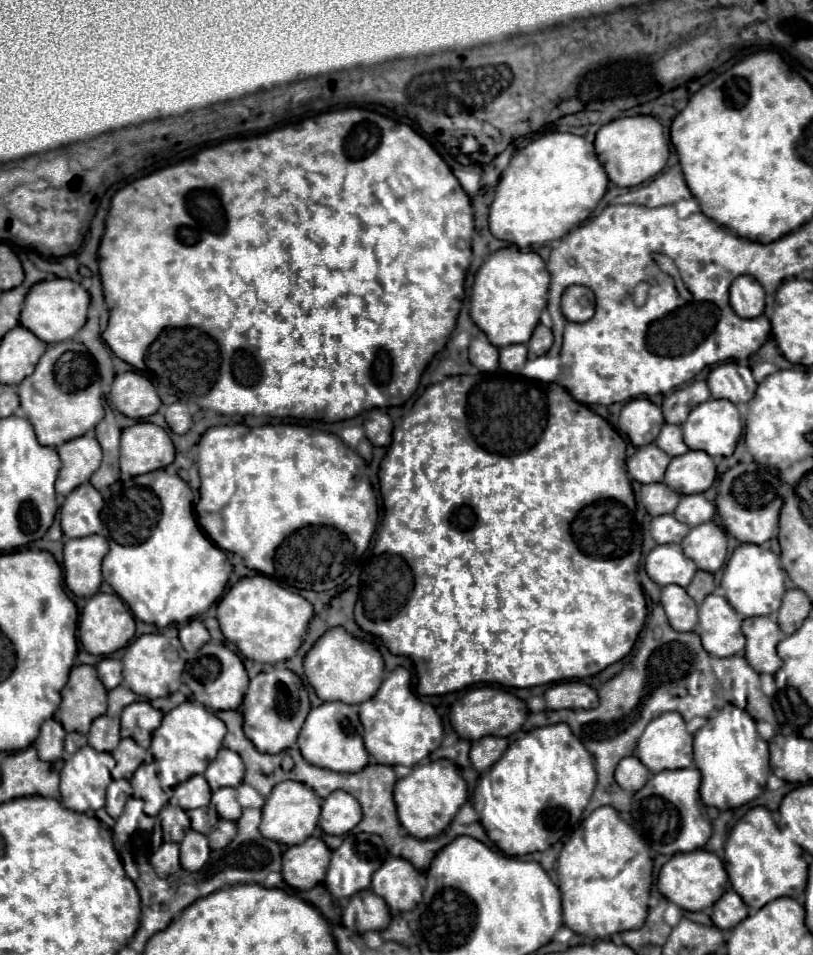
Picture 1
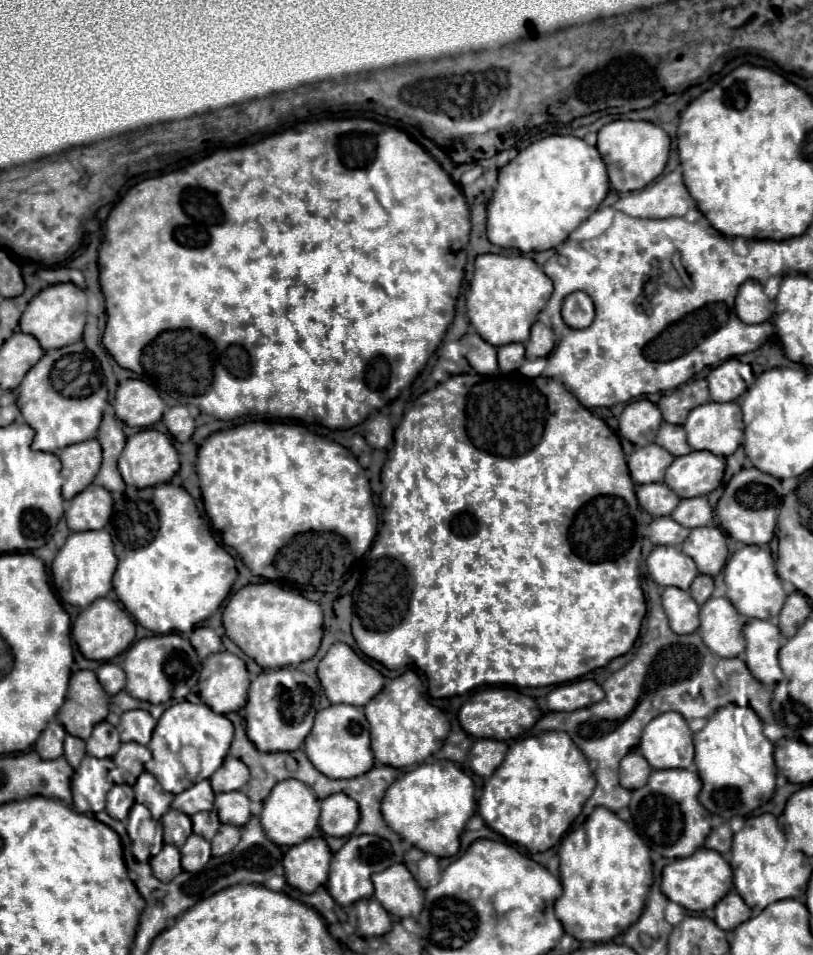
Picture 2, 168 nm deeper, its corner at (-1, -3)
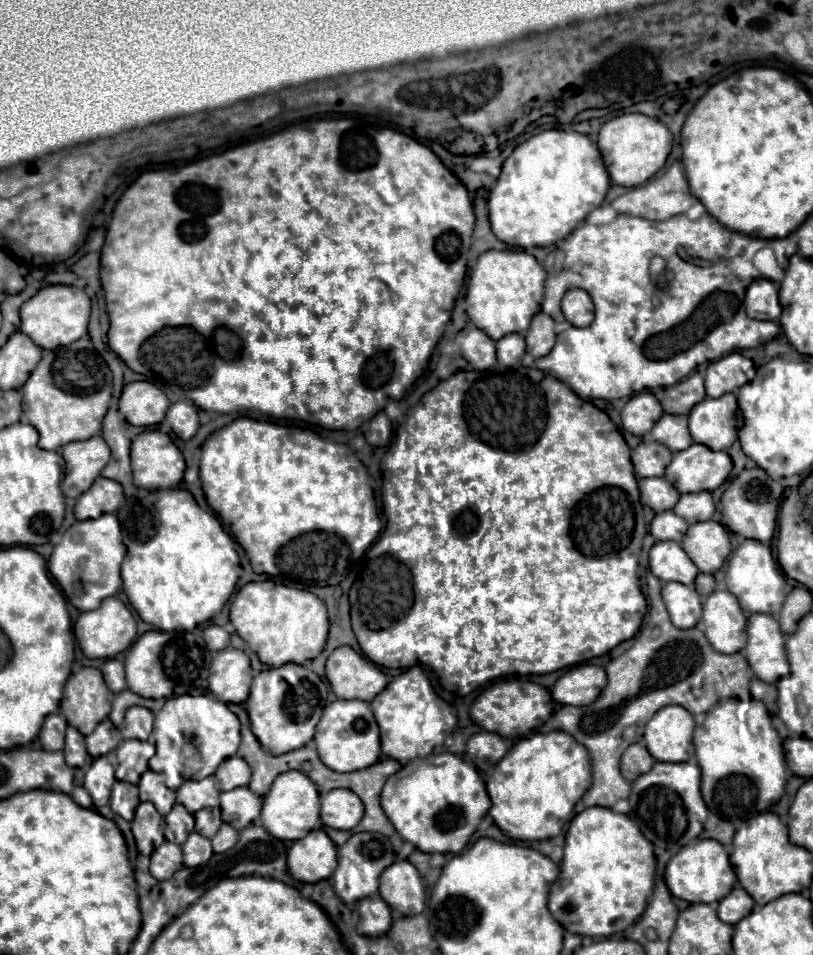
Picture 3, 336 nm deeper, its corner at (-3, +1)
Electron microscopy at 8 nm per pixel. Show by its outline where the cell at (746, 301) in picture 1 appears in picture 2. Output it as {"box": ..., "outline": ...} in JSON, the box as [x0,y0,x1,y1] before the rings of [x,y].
{"box":[736,280,772,324],"outline":[[[748,280],[740,286],[736,296],[736,314],[746,324],[760,324],[772,316],[772,300],[764,294],[764,288],[756,280]]]}

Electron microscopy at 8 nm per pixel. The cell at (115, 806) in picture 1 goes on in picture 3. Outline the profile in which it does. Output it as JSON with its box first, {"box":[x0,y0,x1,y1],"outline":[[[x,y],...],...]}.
{"box":[110,782,140,820],"outline":[[[116,782],[112,786],[112,796],[110,796],[110,808],[114,814],[122,816],[124,820],[132,820],[136,806],[140,804],[138,800],[138,786],[130,782]]]}

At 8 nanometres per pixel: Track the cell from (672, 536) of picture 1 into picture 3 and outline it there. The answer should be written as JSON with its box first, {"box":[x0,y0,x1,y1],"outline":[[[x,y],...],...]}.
{"box":[650,510,688,542],"outline":[[[672,510],[656,514],[652,524],[650,524],[650,534],[656,540],[680,542],[686,530],[688,530],[688,522],[684,518],[680,518],[680,516],[676,516]]]}

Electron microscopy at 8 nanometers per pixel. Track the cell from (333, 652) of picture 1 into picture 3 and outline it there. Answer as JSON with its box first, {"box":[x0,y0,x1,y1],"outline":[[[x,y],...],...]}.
{"box":[326,646,388,702],"outline":[[[350,646],[336,648],[326,660],[326,678],[332,686],[332,692],[342,700],[364,700],[370,702],[372,696],[382,692],[388,684],[388,678],[380,668],[364,660]]]}

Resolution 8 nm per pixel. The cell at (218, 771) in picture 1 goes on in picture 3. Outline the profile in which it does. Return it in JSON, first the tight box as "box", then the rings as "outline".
{"box":[214,756,250,790],"outline":[[[232,756],[232,758],[224,760],[224,764],[220,764],[214,778],[216,778],[220,790],[232,790],[232,788],[238,788],[238,786],[248,786],[250,768],[242,758]]]}

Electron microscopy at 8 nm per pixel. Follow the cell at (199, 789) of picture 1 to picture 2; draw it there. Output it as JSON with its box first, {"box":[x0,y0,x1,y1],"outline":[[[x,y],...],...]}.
{"box":[172,780,214,816],"outline":[[[202,780],[198,784],[190,786],[188,790],[176,794],[172,800],[172,808],[178,812],[184,812],[188,816],[202,812],[202,810],[212,810],[212,804],[214,804],[214,792],[212,792],[208,780]]]}

